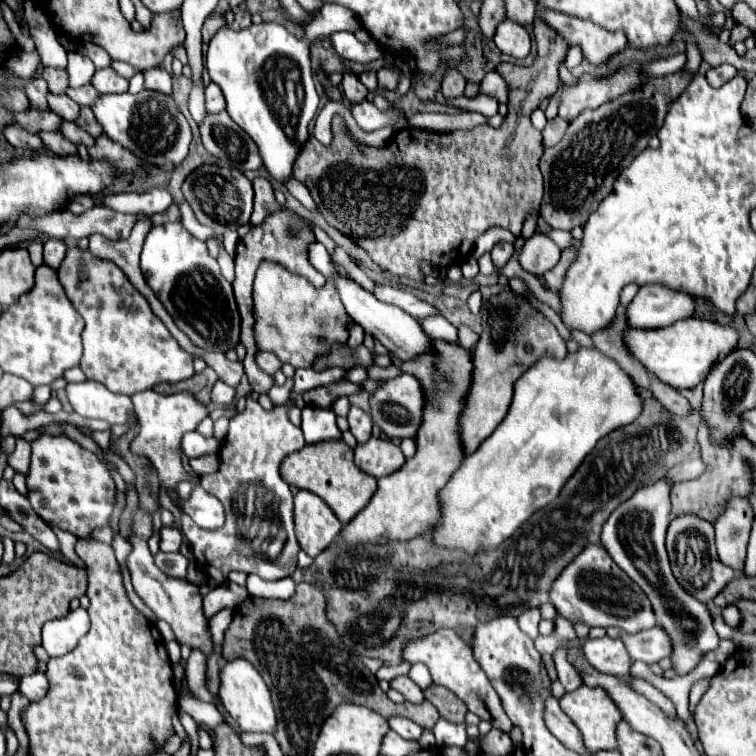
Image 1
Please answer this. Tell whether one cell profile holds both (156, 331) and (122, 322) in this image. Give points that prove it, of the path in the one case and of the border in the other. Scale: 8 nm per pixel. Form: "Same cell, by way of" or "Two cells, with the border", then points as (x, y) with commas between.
Same cell, by way of (139, 330)

